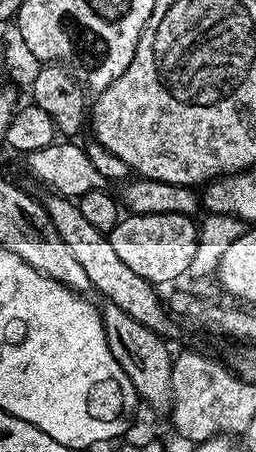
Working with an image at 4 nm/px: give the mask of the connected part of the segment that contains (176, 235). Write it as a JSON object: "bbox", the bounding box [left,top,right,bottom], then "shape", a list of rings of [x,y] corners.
{"bbox":[108,213,199,287],"shape":[[[132,213],[121,216],[108,238],[118,259],[122,259],[122,263],[126,263],[126,267],[130,267],[134,275],[142,275],[142,279],[151,281],[153,286],[161,287],[167,281],[176,281],[180,276],[183,278],[193,262],[194,253],[198,249],[199,228],[197,222],[192,220],[186,213]]]}

